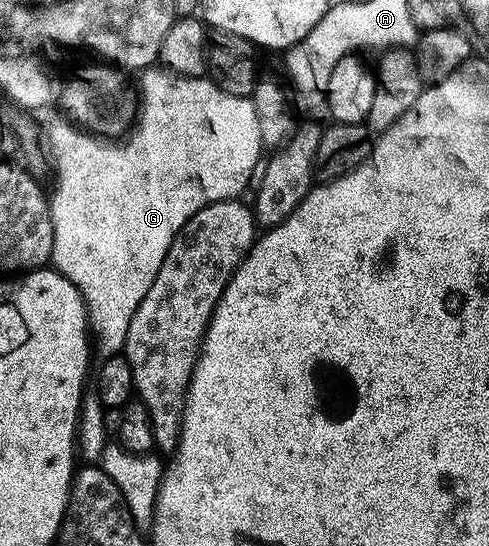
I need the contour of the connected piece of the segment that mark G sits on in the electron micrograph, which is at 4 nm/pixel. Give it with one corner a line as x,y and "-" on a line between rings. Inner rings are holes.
152,66
142,70
137,92
141,97
141,103
137,108
137,119
130,129
129,135
120,144
108,142
98,135
92,134
66,119
60,118
56,124
45,128
45,140
47,136
47,156
51,159
51,168
55,171
55,185
49,188
49,203
51,206
51,221
53,222
53,250
51,251
50,263
55,271
61,273
81,294
83,301
87,303
89,328
97,341
97,348
103,354
122,353
123,344
127,340
129,322
133,322
133,314
137,314
137,306
145,294
149,294
149,286
153,286
153,278
157,278
157,270
161,270
161,262
165,262
165,254
173,242
173,238
205,206
222,200
234,200
243,187
252,183
257,169
261,164
261,157
265,149
261,142
261,130
257,126
257,114
250,99
246,96
234,96
225,94
210,78
201,76
179,76
176,72
168,72
162,66

